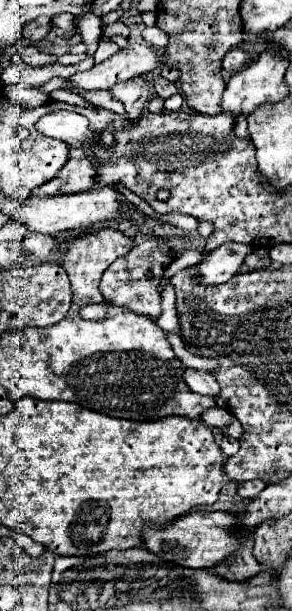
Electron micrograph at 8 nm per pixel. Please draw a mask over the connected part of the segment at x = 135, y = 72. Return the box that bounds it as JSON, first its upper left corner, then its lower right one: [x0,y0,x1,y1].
[69,44,159,92]

